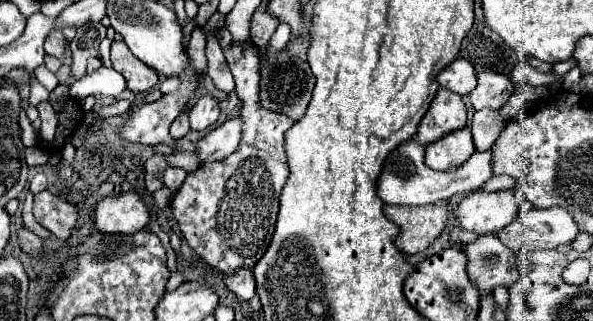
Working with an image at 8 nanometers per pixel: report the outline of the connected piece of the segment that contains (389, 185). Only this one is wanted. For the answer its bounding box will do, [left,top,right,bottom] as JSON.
[376,140,492,206]

